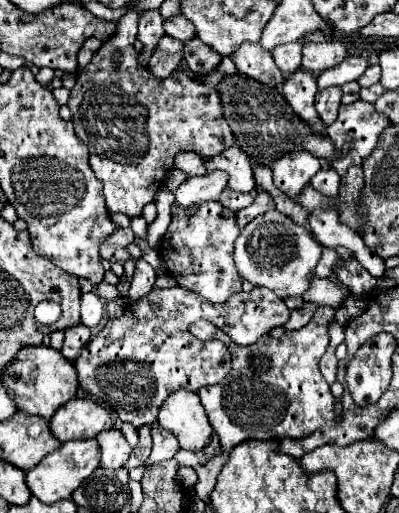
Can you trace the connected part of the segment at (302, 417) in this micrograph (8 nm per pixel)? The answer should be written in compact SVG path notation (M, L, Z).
M320 306L312 320L300 328L286 332L282 338L258 340L250 346L234 344L226 332L212 322L196 322L190 332L198 340L222 340L232 352L230 374L214 386L200 388L198 396L216 430L224 452L248 438L302 438L322 426L334 426L334 396L318 370L318 362L328 346L328 322L336 308Z

